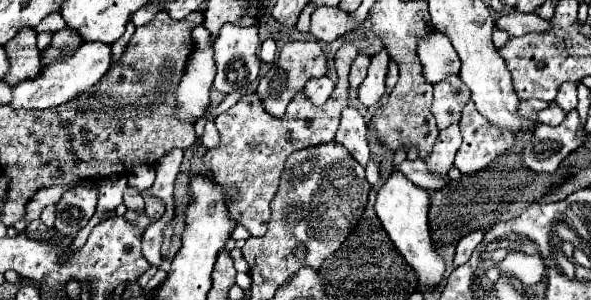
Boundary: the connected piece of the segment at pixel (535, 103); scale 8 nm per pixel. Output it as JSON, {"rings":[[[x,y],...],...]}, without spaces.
{"rings":[[[525,100],[519,106],[519,114],[525,118],[531,118],[537,124],[537,112],[543,110],[543,106],[545,106],[545,102],[541,102],[541,100]]]}

